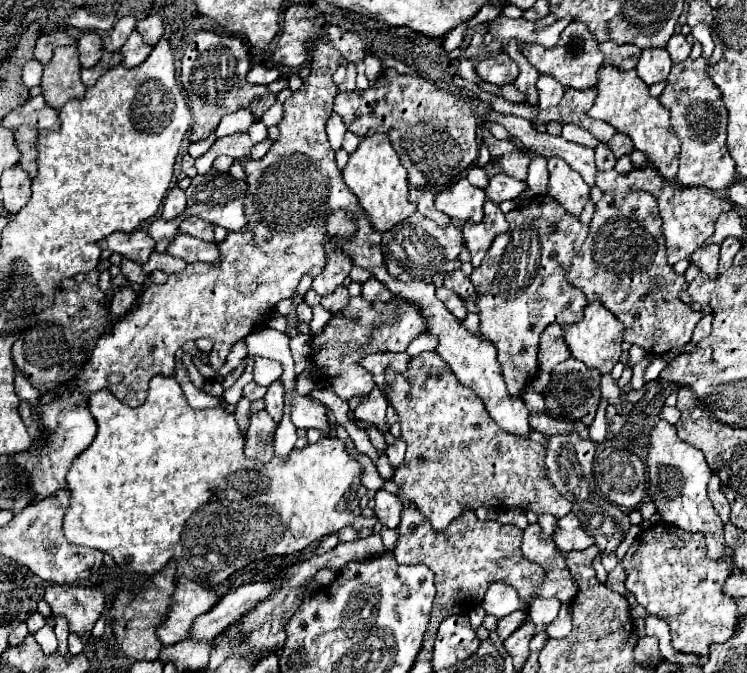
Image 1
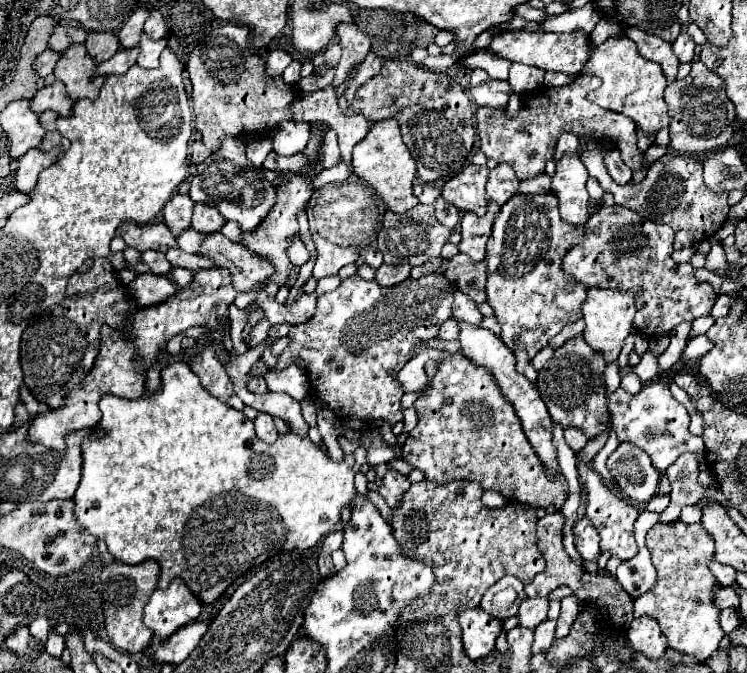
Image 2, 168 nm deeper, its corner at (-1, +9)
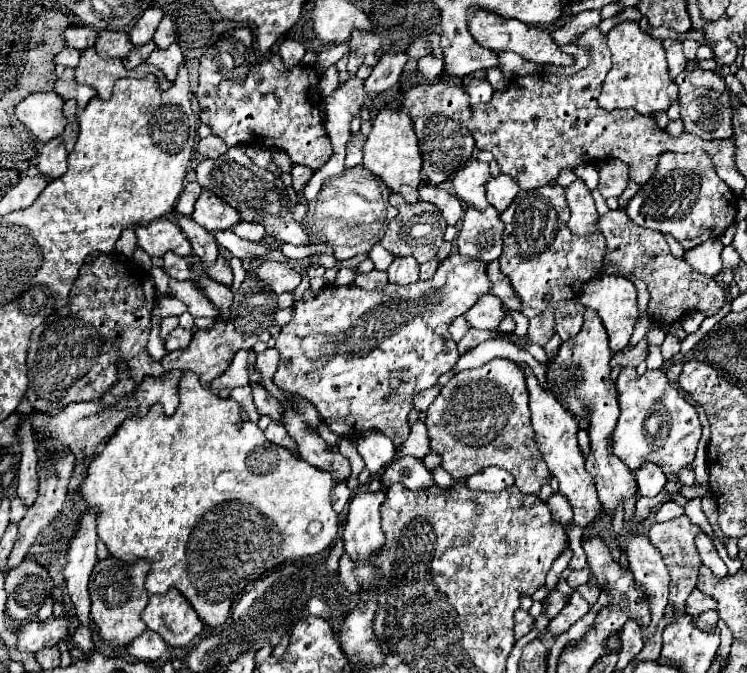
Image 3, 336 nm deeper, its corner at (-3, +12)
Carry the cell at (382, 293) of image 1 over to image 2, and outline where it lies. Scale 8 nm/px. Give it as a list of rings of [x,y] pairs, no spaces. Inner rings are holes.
[[[383,263],[379,269],[377,269],[377,277],[375,281],[383,287],[393,287],[405,279],[409,279],[411,275],[411,265],[409,263],[403,263],[403,265],[387,265]]]

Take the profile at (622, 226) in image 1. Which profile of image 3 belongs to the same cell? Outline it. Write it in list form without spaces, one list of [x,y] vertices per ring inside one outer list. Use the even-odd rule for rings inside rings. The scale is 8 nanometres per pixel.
[[[609,210],[599,218],[599,230],[607,240],[607,250],[603,256],[603,266],[613,266],[619,270],[621,278],[631,282],[643,280],[649,290],[649,318],[655,324],[679,320],[685,312],[697,310],[705,316],[717,314],[725,304],[723,286],[707,274],[691,268],[683,258],[675,258],[669,252],[669,244],[661,232],[637,226],[623,210]]]

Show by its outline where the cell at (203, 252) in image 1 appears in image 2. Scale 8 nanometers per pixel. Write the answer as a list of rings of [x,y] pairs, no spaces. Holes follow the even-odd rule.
[[[211,233],[201,245],[199,255],[213,259],[219,267],[229,269],[233,287],[241,293],[253,287],[265,287],[265,281],[273,275],[273,263],[261,255],[253,255],[245,245],[229,241],[223,233]]]

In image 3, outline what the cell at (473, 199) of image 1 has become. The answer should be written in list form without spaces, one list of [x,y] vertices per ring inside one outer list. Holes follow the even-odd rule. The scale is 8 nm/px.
[[[471,160],[465,168],[461,168],[455,178],[453,178],[453,188],[455,194],[469,206],[477,210],[487,208],[487,198],[485,198],[485,182],[489,178],[489,164]]]

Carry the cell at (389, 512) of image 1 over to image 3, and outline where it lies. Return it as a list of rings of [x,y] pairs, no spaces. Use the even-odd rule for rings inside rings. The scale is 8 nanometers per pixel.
[[[403,456],[395,460],[391,466],[387,466],[387,470],[381,476],[383,490],[387,490],[395,482],[403,484],[409,490],[423,490],[435,484],[429,470],[423,466],[423,462],[413,456]]]

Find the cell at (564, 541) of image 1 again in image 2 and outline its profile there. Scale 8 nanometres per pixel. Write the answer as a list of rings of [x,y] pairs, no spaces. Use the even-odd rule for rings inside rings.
[[[583,517],[573,527],[573,535],[575,535],[575,547],[581,553],[581,557],[585,561],[597,561],[601,555],[601,547],[599,547],[599,535],[593,523],[589,523],[589,519]]]

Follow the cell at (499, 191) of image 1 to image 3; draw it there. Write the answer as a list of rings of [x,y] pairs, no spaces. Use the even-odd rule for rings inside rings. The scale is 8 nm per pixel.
[[[507,174],[491,176],[487,180],[485,188],[487,188],[487,200],[489,200],[491,206],[497,208],[497,212],[503,212],[513,202],[513,198],[519,192],[517,182],[511,176],[507,176]]]

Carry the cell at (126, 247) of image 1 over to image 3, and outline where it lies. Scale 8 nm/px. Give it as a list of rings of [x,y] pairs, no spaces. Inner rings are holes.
[[[155,220],[147,226],[137,226],[135,234],[137,246],[149,256],[163,256],[167,250],[173,250],[177,256],[189,256],[193,252],[179,226],[169,220]]]

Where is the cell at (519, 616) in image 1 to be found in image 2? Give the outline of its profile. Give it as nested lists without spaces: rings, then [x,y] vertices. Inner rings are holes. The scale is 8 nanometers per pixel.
[[[525,599],[519,607],[519,625],[535,629],[539,623],[543,623],[547,619],[547,611],[549,611],[549,599]]]

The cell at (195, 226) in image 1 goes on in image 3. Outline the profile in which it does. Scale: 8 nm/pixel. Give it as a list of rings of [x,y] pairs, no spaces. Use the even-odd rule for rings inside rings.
[[[203,192],[197,198],[193,212],[195,212],[193,218],[197,220],[197,224],[207,228],[209,232],[227,230],[241,220],[241,216],[235,208],[231,208],[223,200],[217,200],[217,196],[213,196],[211,192]]]

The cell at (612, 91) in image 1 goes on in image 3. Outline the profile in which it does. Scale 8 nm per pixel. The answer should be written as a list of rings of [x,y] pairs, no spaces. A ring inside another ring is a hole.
[[[621,22],[609,30],[607,46],[613,54],[613,68],[603,82],[599,106],[605,110],[633,108],[645,116],[667,112],[669,106],[677,100],[677,88],[673,78],[669,76],[661,40],[653,40],[649,34],[641,32],[637,22]]]

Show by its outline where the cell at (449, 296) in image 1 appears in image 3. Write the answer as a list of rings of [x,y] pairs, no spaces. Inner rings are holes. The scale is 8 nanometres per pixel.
[[[491,294],[479,296],[479,300],[465,312],[465,320],[473,328],[487,328],[487,330],[495,330],[503,316],[505,312],[503,312],[501,300]]]

